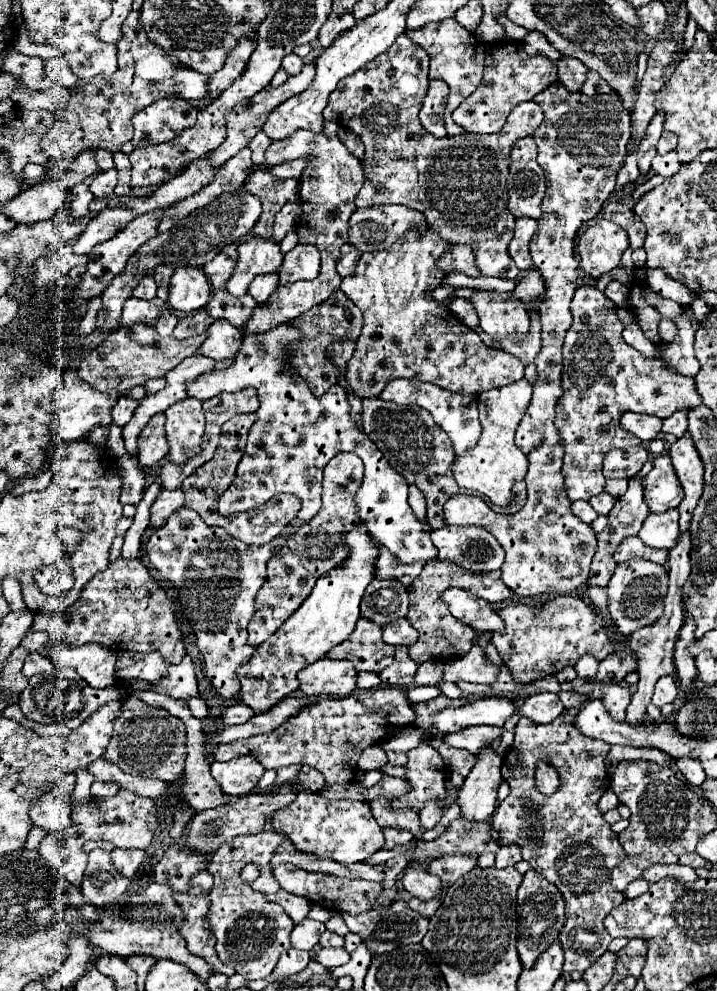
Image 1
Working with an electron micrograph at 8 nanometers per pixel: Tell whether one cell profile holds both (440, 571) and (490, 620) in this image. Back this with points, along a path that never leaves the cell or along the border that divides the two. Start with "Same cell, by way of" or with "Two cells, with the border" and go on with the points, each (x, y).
Two cells, with the border (477, 635), (472, 627), (458, 621), (450, 613), (448, 605), (443, 600), (443, 594), (448, 589), (460, 588), (473, 593), (476, 597), (484, 599)

